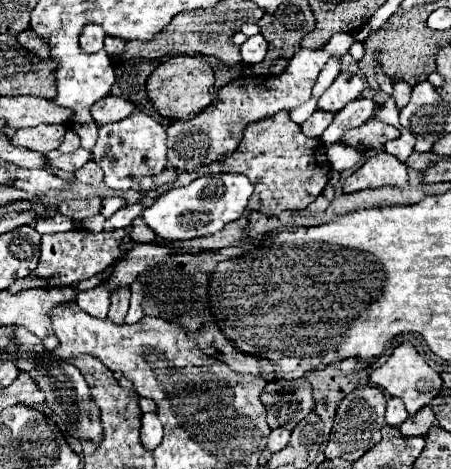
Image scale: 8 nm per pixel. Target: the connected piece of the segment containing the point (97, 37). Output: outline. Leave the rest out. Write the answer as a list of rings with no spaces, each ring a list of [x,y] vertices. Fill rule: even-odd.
[[[87,24],[83,26],[81,34],[79,34],[79,46],[83,52],[87,54],[93,54],[93,52],[99,52],[103,48],[103,40],[105,40],[105,30],[97,24]]]

